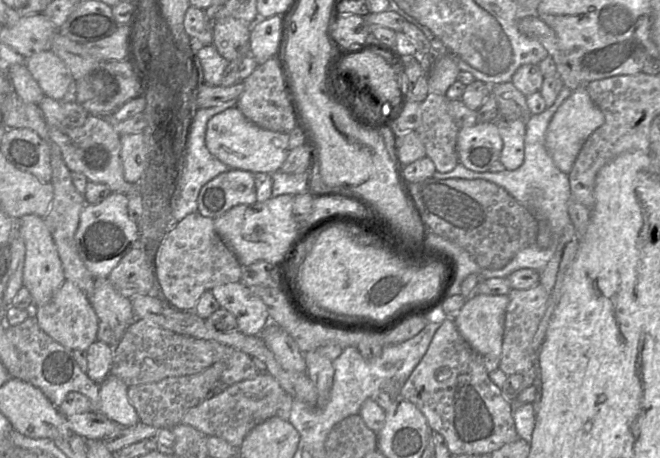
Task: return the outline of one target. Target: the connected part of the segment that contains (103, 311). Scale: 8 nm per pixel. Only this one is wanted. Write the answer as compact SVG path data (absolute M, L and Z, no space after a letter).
M107 277L95 279L93 293L89 297L92 307L100 322L106 322L113 329L115 341L124 335L133 321L130 298L115 290Z

